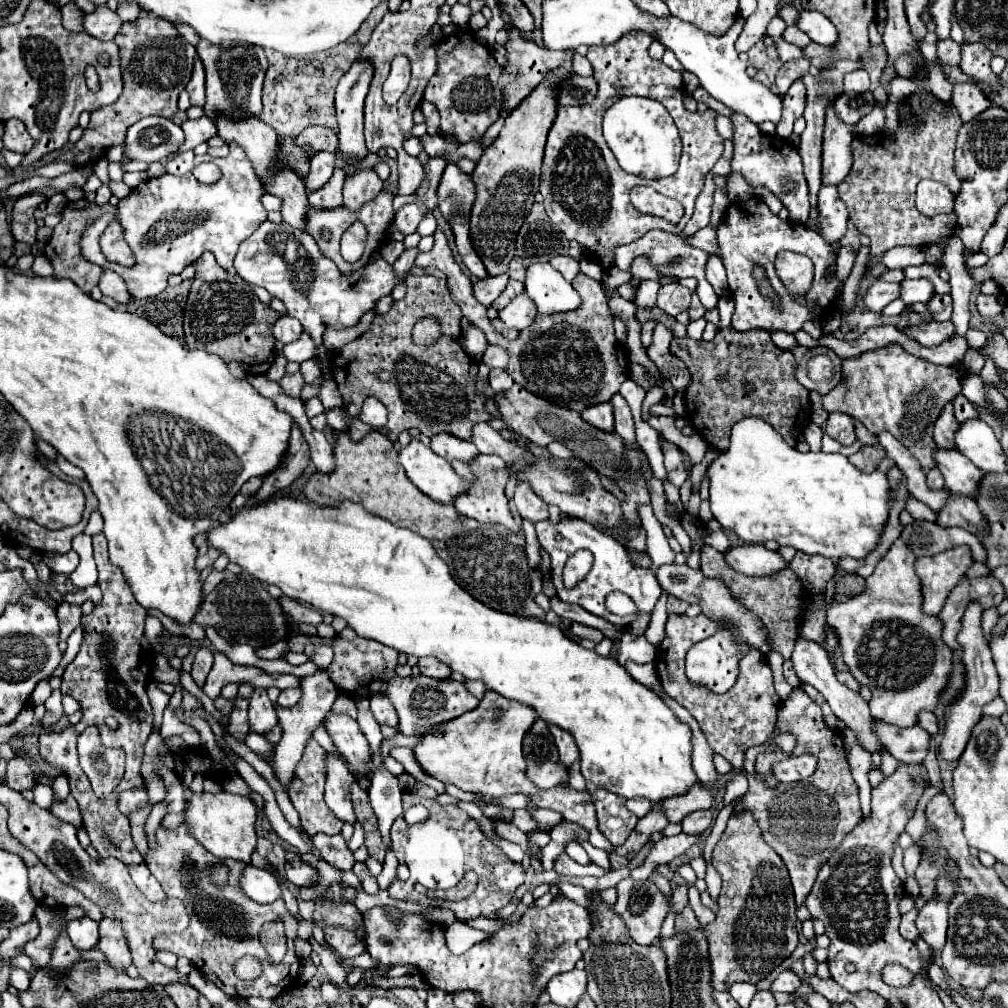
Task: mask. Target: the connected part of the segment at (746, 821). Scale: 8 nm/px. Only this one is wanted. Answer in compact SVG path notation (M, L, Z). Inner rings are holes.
M744 809L732 813L728 825L714 847L712 865L722 875L720 911L716 921L706 925L714 989L728 991L734 983L758 983L778 967L798 945L796 903L788 869L780 855L764 841L754 815Z

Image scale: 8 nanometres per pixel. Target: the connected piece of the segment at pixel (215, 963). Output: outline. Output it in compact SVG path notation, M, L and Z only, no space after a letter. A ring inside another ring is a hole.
M180 825L174 831L156 829L158 847L150 849L146 863L152 875L160 881L164 893L168 897L178 897L184 901L188 913L190 913L190 925L180 935L158 935L154 939L156 951L170 951L178 957L186 957L198 967L200 971L206 971L212 975L212 979L226 995L230 997L262 997L262 999L276 999L286 989L294 987L298 983L300 975L300 959L294 951L294 939L296 939L296 927L298 923L288 915L284 901L274 901L274 905L260 905L252 901L240 887L240 877L244 869L248 867L244 861L238 861L238 871L230 871L228 885L224 889L216 889L214 883L206 877L206 867L214 863L222 863L218 857L208 853L198 841L188 837L188 831ZM276 917L284 917L286 925L286 937L288 937L288 951L282 963L270 965L268 955L264 947L258 943L258 933L262 923L274 921ZM242 955L254 955L262 961L262 975L252 981L240 981L234 973L234 963Z

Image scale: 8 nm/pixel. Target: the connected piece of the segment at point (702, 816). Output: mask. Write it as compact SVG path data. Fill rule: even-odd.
M694 811L688 817L682 819L684 833L704 833L712 825L712 813L710 811Z

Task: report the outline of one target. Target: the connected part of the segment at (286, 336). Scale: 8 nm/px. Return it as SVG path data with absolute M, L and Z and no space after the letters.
M282 315L276 323L274 323L274 337L278 341L282 341L284 345L286 343L292 343L292 341L298 341L302 335L302 325L300 321L292 319L292 317L286 317Z

